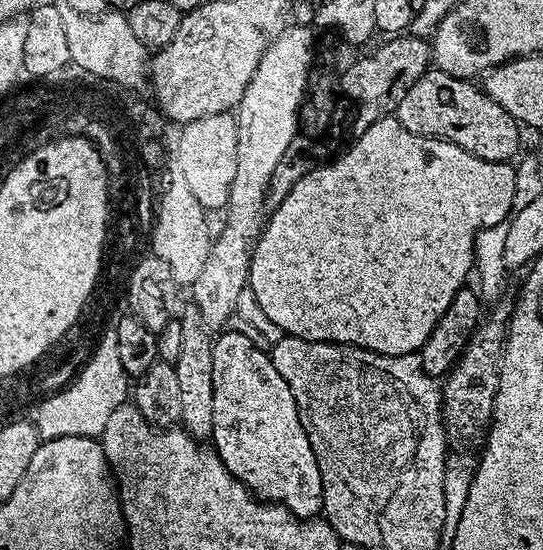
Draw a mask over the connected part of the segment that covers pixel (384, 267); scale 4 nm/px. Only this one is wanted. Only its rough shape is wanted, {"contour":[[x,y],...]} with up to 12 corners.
{"contour":[[379,119],[265,220],[285,334],[421,348],[509,162]]}

